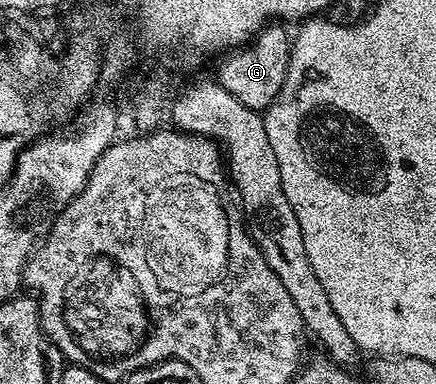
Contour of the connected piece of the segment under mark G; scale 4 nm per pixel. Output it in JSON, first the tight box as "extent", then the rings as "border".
{"extent":[216,25,292,113],"border":[[[267,25],[254,36],[248,43],[235,47],[223,54],[217,60],[218,75],[216,81],[236,101],[241,101],[243,105],[248,105],[248,109],[262,113],[273,103],[280,93],[280,89],[286,80],[288,65],[290,64],[290,48],[292,46],[291,36],[286,36],[286,31],[282,25]]]}

